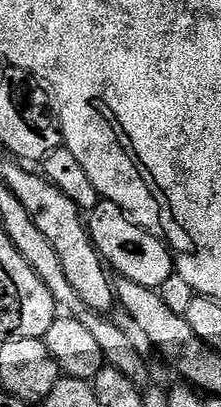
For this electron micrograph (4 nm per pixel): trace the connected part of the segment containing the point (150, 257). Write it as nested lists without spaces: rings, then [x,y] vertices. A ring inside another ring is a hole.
[[[98,199],[96,206],[88,209],[87,227],[97,253],[114,273],[118,272],[116,275],[120,279],[160,290],[163,282],[175,275],[174,253],[155,234],[143,230],[143,226],[135,223],[122,208],[115,206],[115,202]]]

